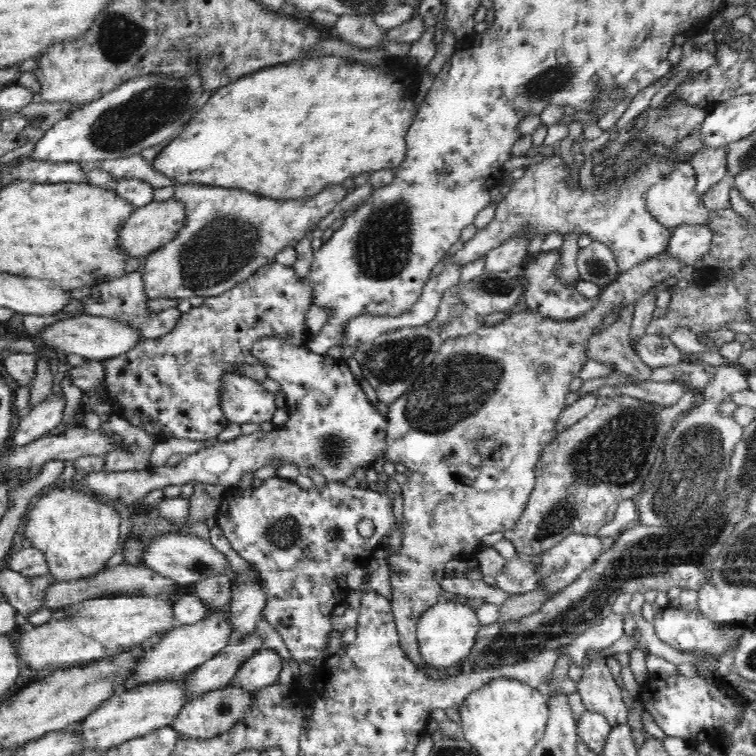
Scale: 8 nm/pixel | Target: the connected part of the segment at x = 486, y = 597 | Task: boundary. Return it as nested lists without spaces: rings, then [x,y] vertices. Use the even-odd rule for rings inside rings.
[[[445,576],[440,582],[440,587],[443,588],[444,592],[450,592],[450,594],[464,596],[468,599],[484,600],[484,602],[492,602],[498,606],[512,597],[504,594],[504,591],[497,587],[489,586],[482,580],[472,580],[472,578],[465,576],[460,578]]]

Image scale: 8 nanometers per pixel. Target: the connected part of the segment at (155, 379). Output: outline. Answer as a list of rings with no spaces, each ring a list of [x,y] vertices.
[[[279,263],[258,268],[250,278],[238,282],[218,296],[206,297],[202,306],[192,307],[190,312],[181,314],[178,324],[168,333],[153,338],[143,338],[126,354],[102,359],[106,366],[105,391],[111,404],[112,414],[125,418],[132,426],[145,430],[160,440],[186,438],[186,440],[208,440],[229,424],[222,411],[223,379],[242,364],[260,364],[252,356],[251,346],[266,335],[278,335],[297,345],[306,342],[303,325],[306,310],[312,306],[312,290],[308,278],[298,281],[290,266]]]

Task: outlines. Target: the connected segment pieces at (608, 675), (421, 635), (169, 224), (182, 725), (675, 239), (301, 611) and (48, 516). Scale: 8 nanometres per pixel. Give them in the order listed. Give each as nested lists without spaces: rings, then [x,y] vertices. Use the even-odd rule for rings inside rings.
[[[602,654],[602,657],[592,655],[584,666],[585,673],[578,682],[575,682],[577,693],[581,697],[584,707],[589,712],[602,714],[613,728],[620,726],[620,724],[626,724],[629,714],[628,706],[624,702],[620,684],[616,682],[614,674],[612,674],[610,668],[606,665],[604,654]]]
[[[441,598],[436,606],[422,614],[417,624],[417,641],[423,661],[432,668],[458,665],[471,653],[480,626],[476,610],[469,603]]]
[[[173,198],[164,202],[154,200],[142,208],[134,209],[118,232],[118,252],[122,252],[126,259],[148,257],[152,252],[174,240],[182,230],[184,221],[183,206]]]
[[[228,685],[220,690],[194,696],[180,708],[174,722],[170,722],[170,727],[176,731],[179,739],[188,741],[202,741],[225,734],[232,726],[236,726],[240,720],[246,718],[251,694],[251,691],[232,688]]]
[[[684,226],[671,232],[669,254],[690,271],[696,270],[702,258],[711,250],[713,232],[708,227]]]
[[[277,476],[263,481],[258,488],[229,487],[218,500],[218,527],[223,530],[231,547],[257,570],[260,586],[266,597],[264,618],[282,636],[294,661],[314,661],[322,652],[334,646],[334,642],[328,638],[333,634],[333,610],[346,601],[350,590],[347,585],[350,571],[367,566],[373,552],[382,548],[382,537],[389,535],[390,530],[395,527],[392,501],[388,493],[378,493],[364,485],[350,488],[344,481],[328,479],[322,488],[312,486],[309,490],[302,490],[295,482],[282,480]],[[362,519],[370,519],[374,523],[370,537],[362,537],[358,533],[357,524]]]
[[[58,488],[36,502],[27,512],[24,535],[30,544],[44,552],[54,582],[76,580],[106,568],[106,562],[118,548],[120,512],[78,488]]]

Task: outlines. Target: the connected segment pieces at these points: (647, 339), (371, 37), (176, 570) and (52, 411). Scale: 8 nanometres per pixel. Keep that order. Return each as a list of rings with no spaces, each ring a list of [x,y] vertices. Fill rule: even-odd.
[[[644,333],[633,340],[633,348],[640,360],[651,370],[664,366],[676,366],[684,360],[683,352],[670,337]]]
[[[342,14],[335,23],[338,38],[356,48],[380,48],[385,44],[383,32],[371,16]]]
[[[185,532],[156,536],[142,554],[142,559],[144,562],[141,564],[154,569],[162,576],[174,579],[178,584],[194,584],[214,576],[224,576],[230,568],[230,560],[218,548],[214,548],[210,539],[186,535]]]
[[[54,394],[47,396],[36,408],[28,411],[26,416],[15,423],[10,445],[26,446],[56,428],[64,418],[66,396]]]

